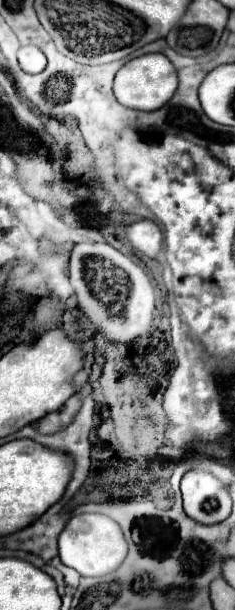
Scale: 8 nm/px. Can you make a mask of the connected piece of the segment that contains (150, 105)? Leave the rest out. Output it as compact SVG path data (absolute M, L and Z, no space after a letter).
M149 53L127 61L115 75L115 97L121 105L139 109L139 111L157 111L161 109L177 91L179 77L173 63L163 53Z

